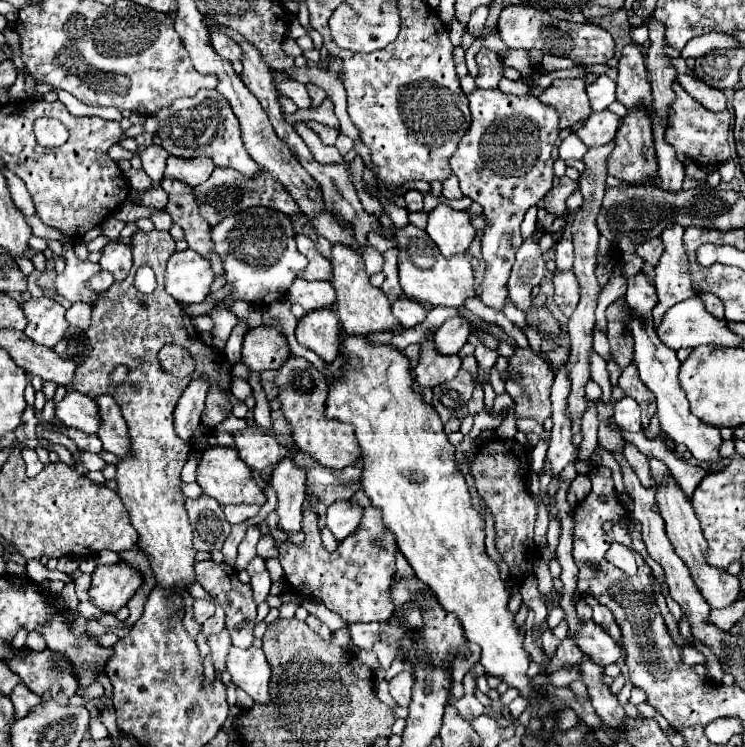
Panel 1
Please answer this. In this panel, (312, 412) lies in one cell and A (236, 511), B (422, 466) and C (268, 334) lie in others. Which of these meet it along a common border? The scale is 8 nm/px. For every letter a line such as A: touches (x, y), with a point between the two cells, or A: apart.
A: apart
B: touches (343, 422)
C: touches (284, 362)

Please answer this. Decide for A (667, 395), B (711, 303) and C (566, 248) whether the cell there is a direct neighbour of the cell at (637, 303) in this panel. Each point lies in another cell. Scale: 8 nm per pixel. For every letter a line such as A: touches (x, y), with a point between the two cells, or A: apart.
A: touches (639, 315)
B: apart
C: apart

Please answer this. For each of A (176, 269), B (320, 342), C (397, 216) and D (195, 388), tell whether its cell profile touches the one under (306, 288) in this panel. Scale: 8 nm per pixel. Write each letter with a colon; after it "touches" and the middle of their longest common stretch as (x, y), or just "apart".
A: apart
B: touches (319, 307)
C: apart
D: apart

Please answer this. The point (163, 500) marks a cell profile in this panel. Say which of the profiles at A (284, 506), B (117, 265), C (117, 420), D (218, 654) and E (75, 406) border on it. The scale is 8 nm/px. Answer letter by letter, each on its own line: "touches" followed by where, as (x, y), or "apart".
A: apart
B: touches (130, 266)
C: touches (129, 438)
D: apart
E: touches (84, 394)

